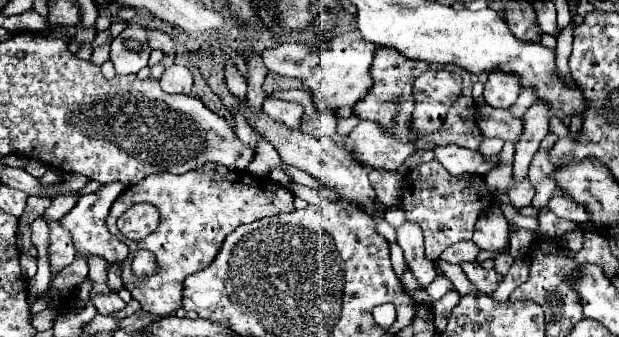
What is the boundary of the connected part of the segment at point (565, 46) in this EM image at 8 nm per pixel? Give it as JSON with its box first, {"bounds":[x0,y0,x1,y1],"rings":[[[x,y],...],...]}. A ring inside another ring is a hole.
{"bounds":[555,23,575,87],"rings":[[[570,23],[566,28],[560,31],[555,49],[556,64],[559,71],[559,77],[563,82],[567,83],[568,86],[571,87],[575,87],[575,84],[570,73],[568,62],[572,51],[574,28],[574,24]]]}

